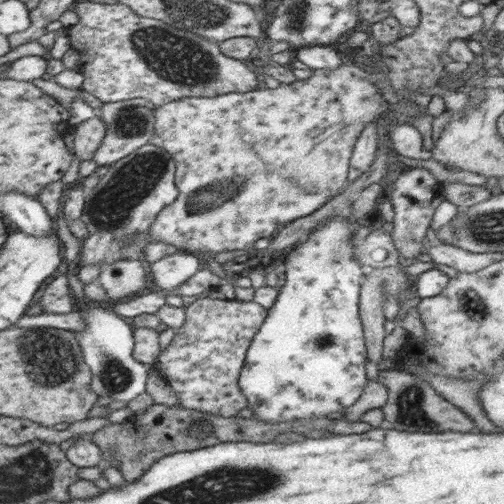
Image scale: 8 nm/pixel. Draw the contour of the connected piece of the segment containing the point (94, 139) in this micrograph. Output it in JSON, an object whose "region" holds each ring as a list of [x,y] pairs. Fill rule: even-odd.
{"region":[[[100,116],[92,117],[75,126],[74,148],[75,156],[84,160],[92,160],[94,151],[100,147],[105,137],[105,123]]]}

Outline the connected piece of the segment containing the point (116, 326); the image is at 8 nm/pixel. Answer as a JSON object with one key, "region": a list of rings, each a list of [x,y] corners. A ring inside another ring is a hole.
{"region":[[[87,302],[77,304],[76,309],[88,319],[88,328],[76,333],[82,348],[84,361],[90,367],[91,391],[99,397],[110,397],[114,401],[132,401],[146,391],[146,379],[151,365],[145,365],[132,357],[134,338],[133,327],[126,324],[120,316],[109,310],[105,303]]]}

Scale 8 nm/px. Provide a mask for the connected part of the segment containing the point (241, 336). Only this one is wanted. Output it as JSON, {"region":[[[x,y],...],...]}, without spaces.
{"region":[[[210,297],[197,299],[185,308],[185,324],[179,330],[175,330],[171,344],[160,352],[156,364],[153,365],[166,383],[171,385],[171,390],[178,397],[178,405],[223,417],[234,417],[247,406],[248,401],[239,388],[239,376],[247,351],[262,327],[267,312],[268,309],[253,300],[244,302]]]}

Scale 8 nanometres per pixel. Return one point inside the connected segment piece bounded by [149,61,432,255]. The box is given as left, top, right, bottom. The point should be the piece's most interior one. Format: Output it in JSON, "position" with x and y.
{"position":[303,134]}

